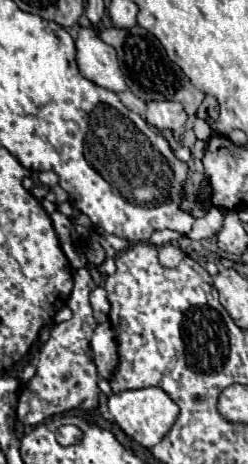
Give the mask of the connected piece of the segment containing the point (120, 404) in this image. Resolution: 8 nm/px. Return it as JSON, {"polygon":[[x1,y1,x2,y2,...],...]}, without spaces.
{"polygon":[[155,386,113,394,113,396,109,396,107,406,109,406,109,412,113,414,115,422,121,426,121,430,145,448,155,446,169,432,169,428,173,426,173,422,179,414,179,406,161,388,155,388]]}

